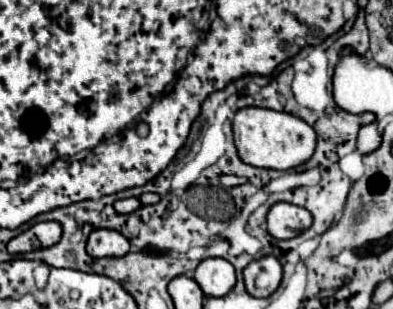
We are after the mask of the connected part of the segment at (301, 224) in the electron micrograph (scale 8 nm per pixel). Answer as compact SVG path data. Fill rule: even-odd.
M274 203L266 217L268 233L276 239L292 239L312 225L312 215L292 203Z

